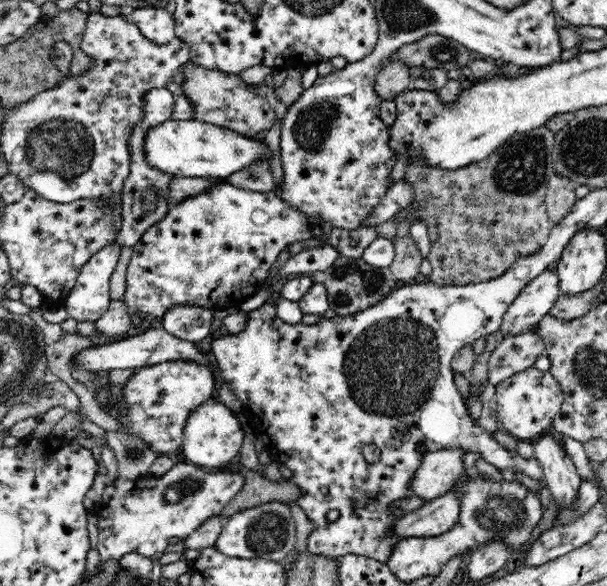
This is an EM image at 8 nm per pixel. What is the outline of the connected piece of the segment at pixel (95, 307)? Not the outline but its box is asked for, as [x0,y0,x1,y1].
[64,244,121,321]

